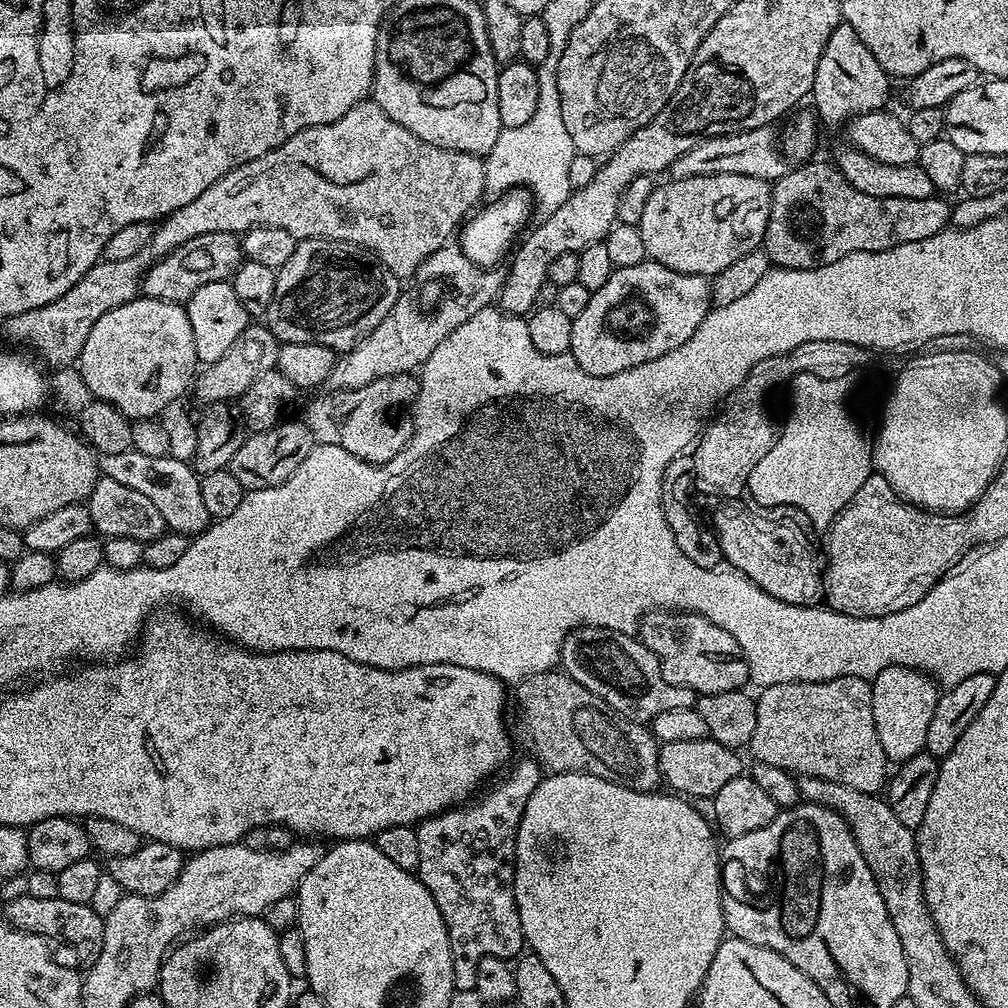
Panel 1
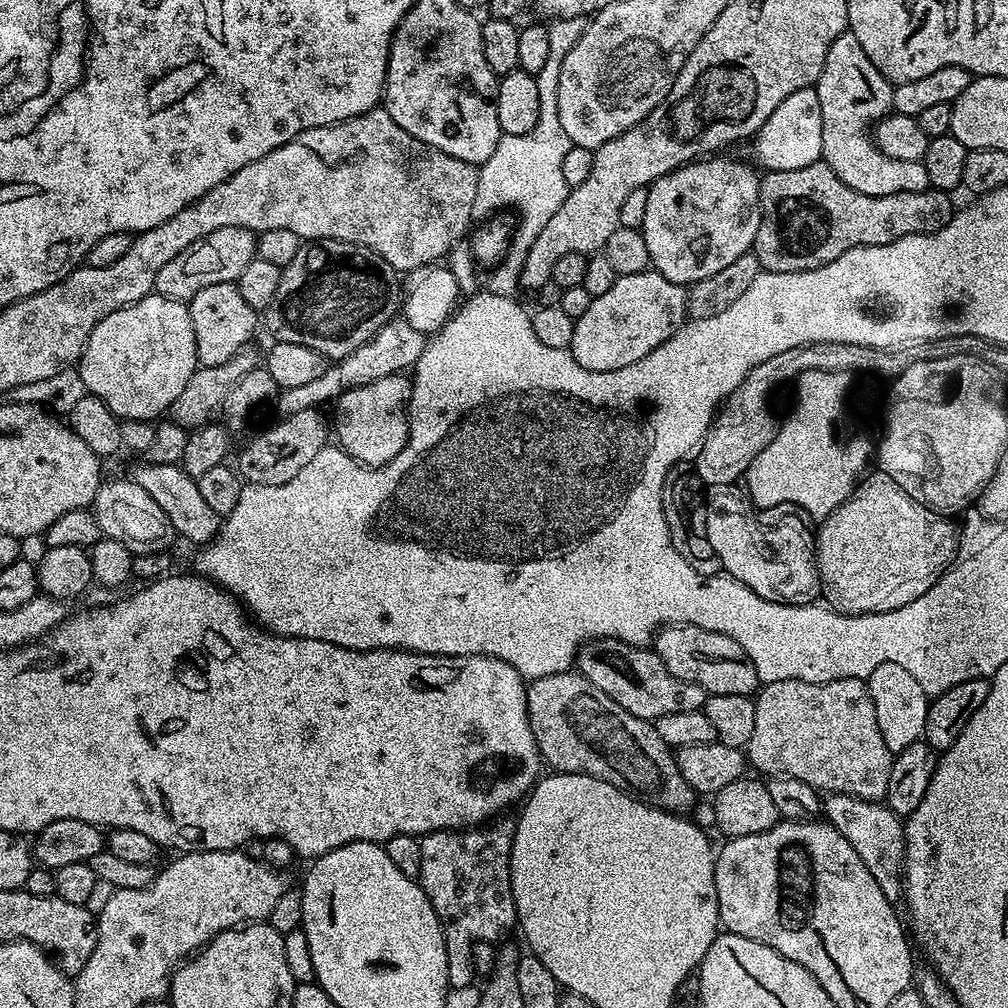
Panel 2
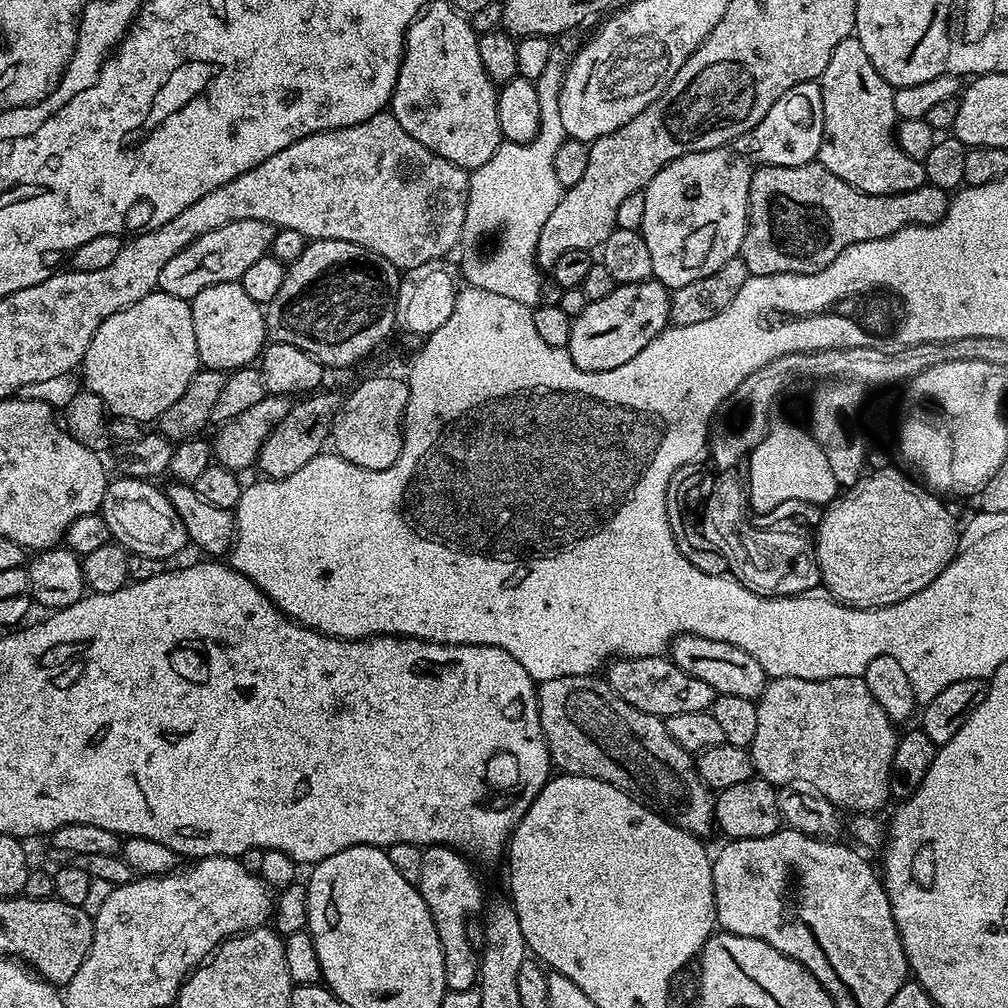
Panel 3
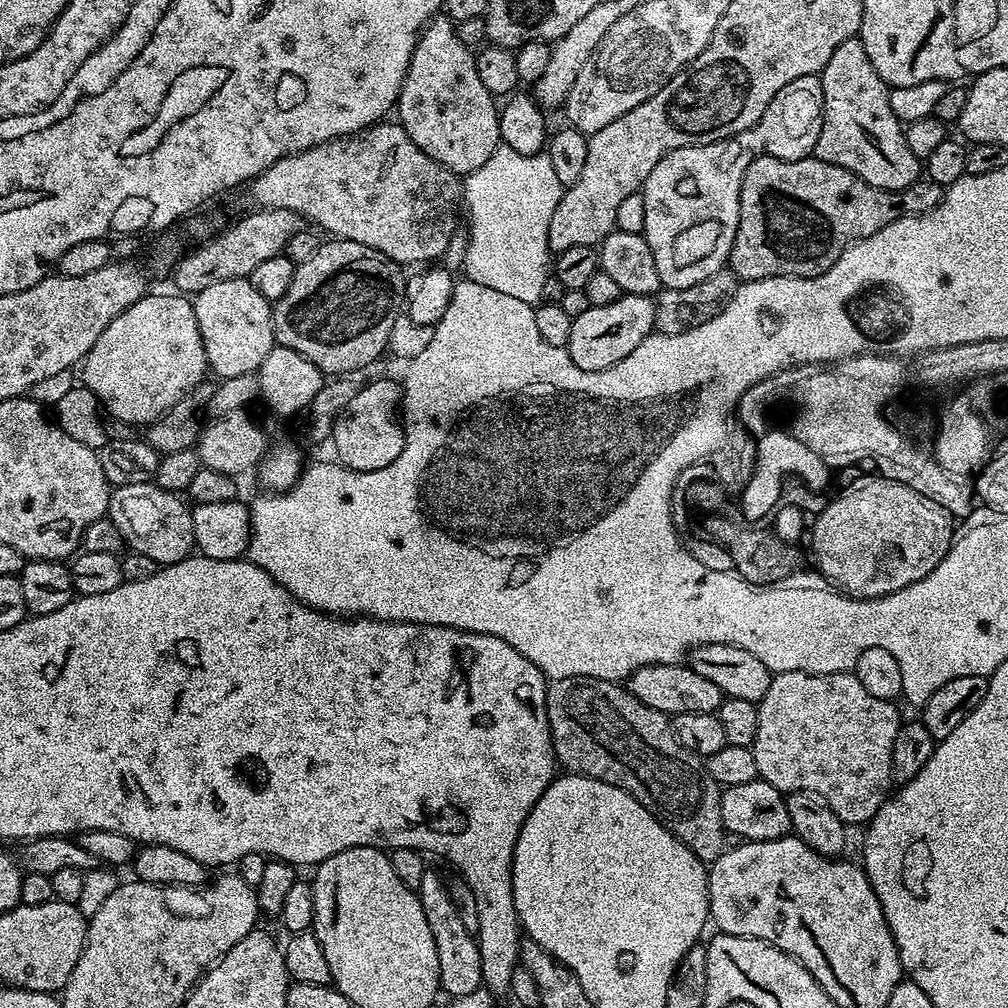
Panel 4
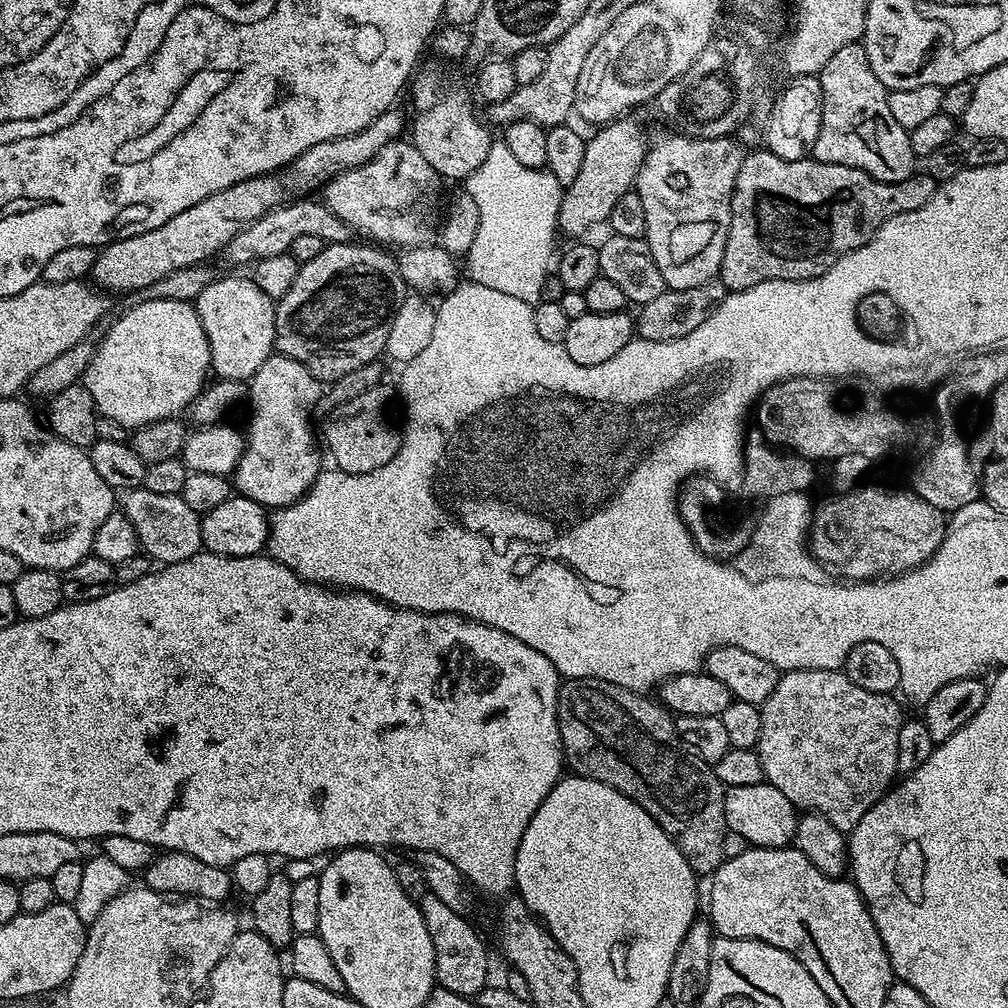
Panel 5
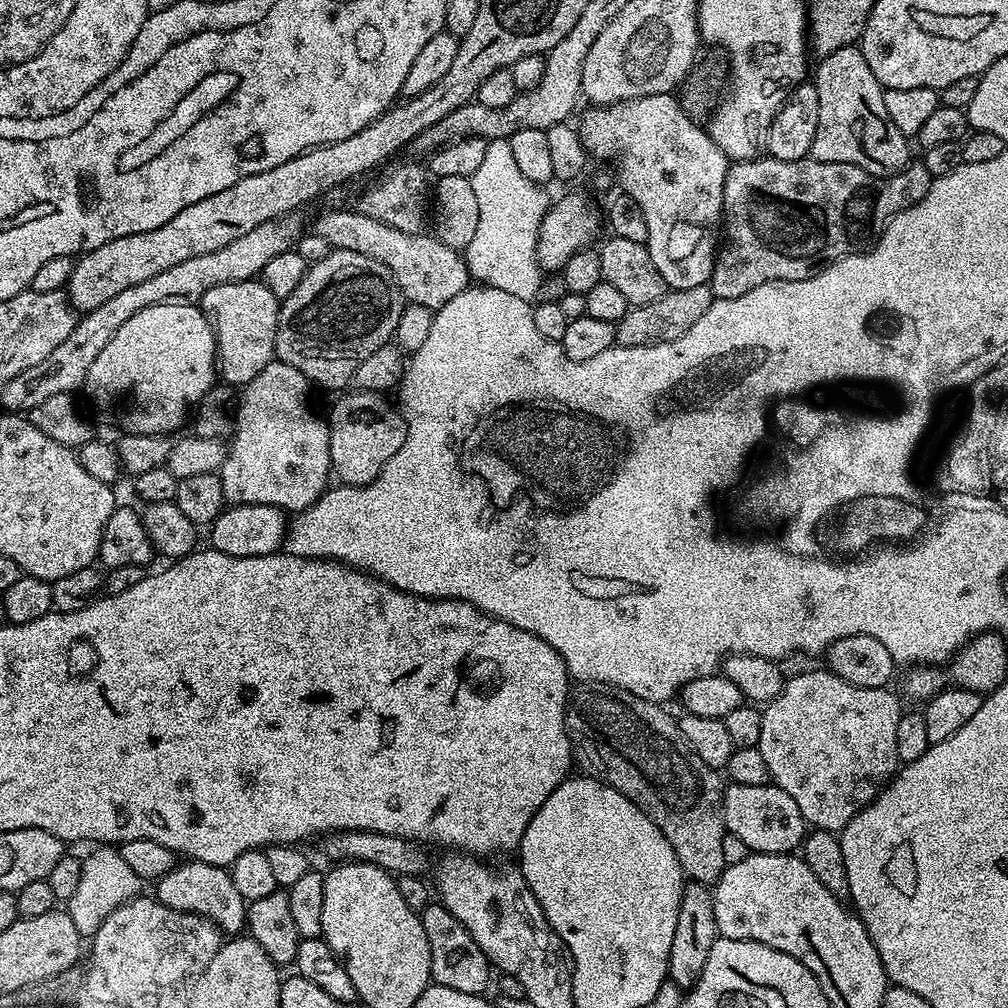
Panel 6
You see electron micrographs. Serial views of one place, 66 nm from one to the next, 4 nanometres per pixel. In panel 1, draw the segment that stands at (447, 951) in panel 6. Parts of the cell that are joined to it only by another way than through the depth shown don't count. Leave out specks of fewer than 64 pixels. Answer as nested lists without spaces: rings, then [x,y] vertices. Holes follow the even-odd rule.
[[[535,759],[518,760],[511,765],[512,773],[505,780],[498,781],[493,788],[485,787],[467,802],[458,804],[447,812],[439,812],[437,816],[421,820],[415,825],[420,859],[416,872],[426,890],[430,890],[430,898],[438,902],[438,910],[446,922],[452,955],[452,986],[457,992],[475,988],[475,971],[480,958],[493,955],[511,961],[519,957],[526,948],[522,922],[518,918],[518,906],[514,898],[516,839],[526,802],[530,802],[530,794],[534,794],[534,790],[540,785],[542,768]]]

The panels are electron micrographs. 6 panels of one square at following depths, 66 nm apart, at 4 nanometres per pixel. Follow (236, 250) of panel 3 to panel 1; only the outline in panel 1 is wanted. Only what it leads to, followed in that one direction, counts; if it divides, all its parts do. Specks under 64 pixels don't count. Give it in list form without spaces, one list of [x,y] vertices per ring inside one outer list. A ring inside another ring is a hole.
[[[237,233],[198,234],[190,238],[190,242],[178,246],[178,250],[161,256],[148,268],[142,281],[142,292],[149,300],[165,300],[171,304],[183,305],[192,297],[194,290],[198,290],[198,286],[206,286],[206,282],[228,280],[241,262]]]

